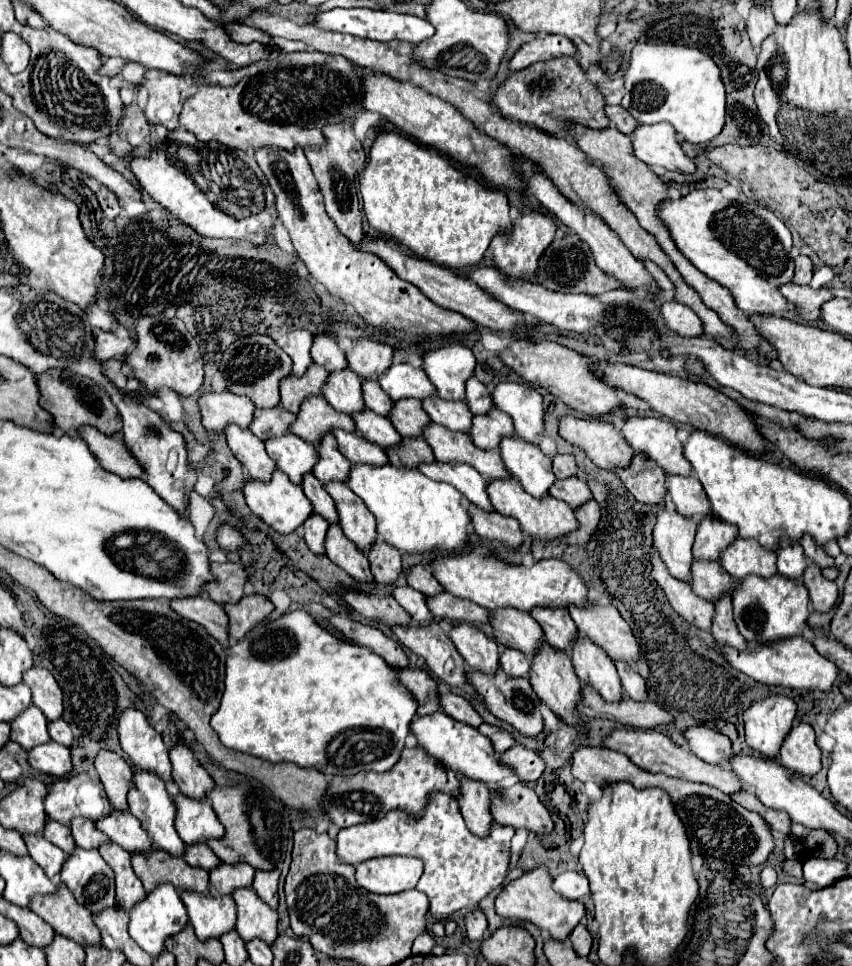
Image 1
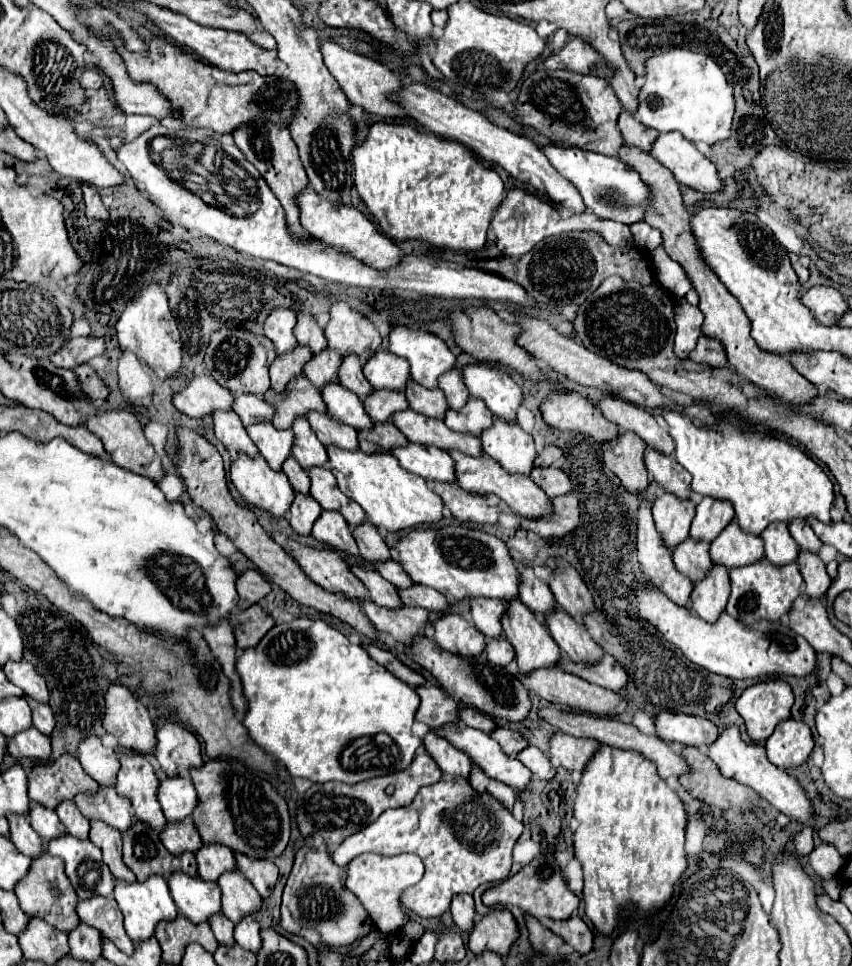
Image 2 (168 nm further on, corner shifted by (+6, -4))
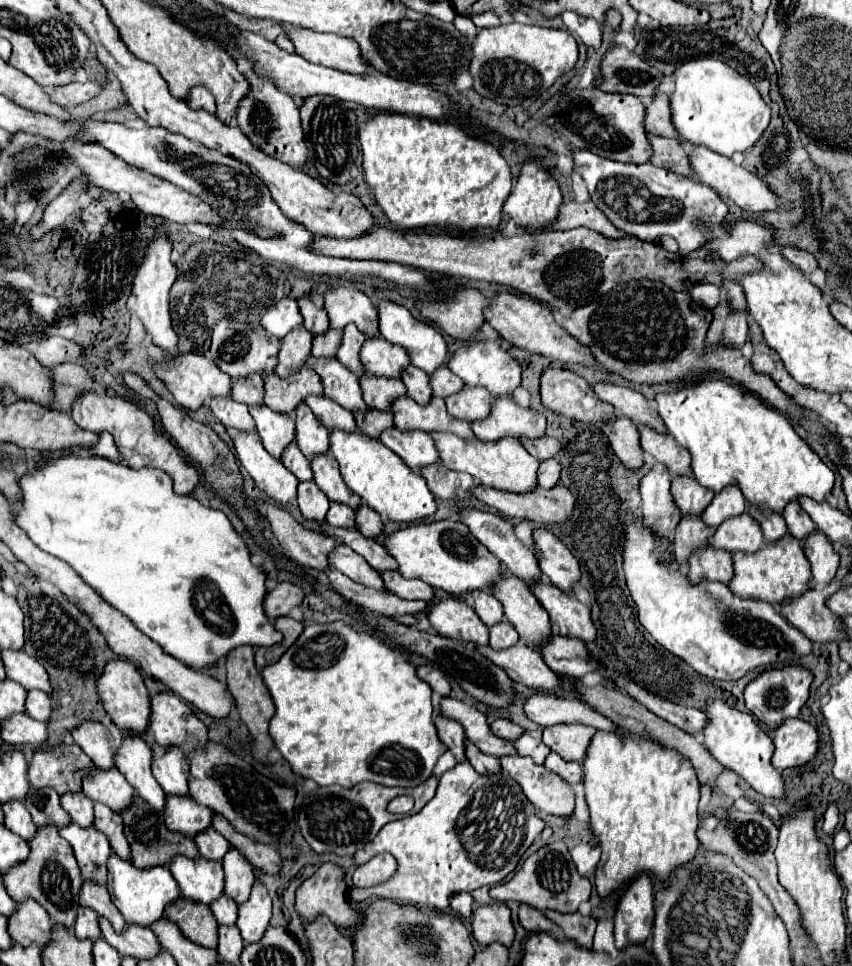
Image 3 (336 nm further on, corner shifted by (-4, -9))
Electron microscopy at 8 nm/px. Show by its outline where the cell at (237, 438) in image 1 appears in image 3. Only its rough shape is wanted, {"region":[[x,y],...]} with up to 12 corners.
{"region":[[212,399],[210,409],[234,433],[256,433],[246,405]]}

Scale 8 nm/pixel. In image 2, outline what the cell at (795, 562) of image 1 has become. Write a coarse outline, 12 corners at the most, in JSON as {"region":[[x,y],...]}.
{"region":[[770,524],[760,538],[766,558],[784,566],[798,558],[786,524]]}

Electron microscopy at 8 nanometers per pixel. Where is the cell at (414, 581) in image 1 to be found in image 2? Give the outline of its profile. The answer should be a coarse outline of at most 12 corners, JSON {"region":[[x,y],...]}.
{"region":[[394,560],[374,562],[382,578],[396,588],[412,586],[410,576]]}

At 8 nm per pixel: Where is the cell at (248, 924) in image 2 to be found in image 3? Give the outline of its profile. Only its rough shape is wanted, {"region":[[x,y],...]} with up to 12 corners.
{"region":[[256,881],[238,907],[236,927],[246,943],[266,933],[272,901]]}

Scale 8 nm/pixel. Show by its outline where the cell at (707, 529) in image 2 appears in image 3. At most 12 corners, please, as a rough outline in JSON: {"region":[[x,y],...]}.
{"region":[[738,489],[718,493],[702,521],[720,527],[726,519],[746,511],[744,495]]}

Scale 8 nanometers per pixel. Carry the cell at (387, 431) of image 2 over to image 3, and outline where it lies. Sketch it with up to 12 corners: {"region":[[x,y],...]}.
{"region":[[354,413],[358,431],[380,439],[394,427],[392,413]]}

